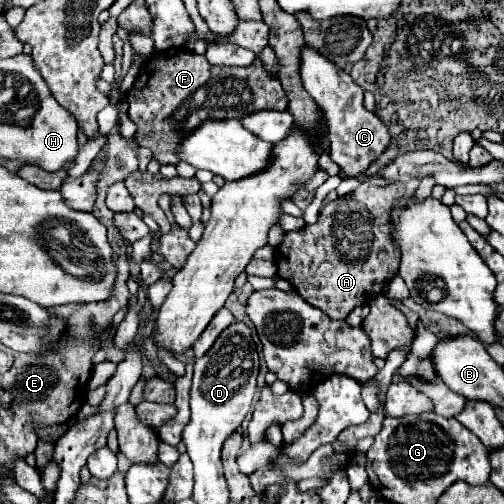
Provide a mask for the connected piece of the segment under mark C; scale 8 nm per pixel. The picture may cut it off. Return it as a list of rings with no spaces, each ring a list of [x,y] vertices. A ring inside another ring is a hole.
[[[306,45],[300,51],[300,77],[304,89],[314,97],[320,111],[326,115],[332,161],[336,161],[346,175],[364,173],[368,165],[388,147],[390,141],[388,127],[364,107],[364,89],[358,87],[352,77],[336,63],[320,55],[320,51],[314,47]]]

